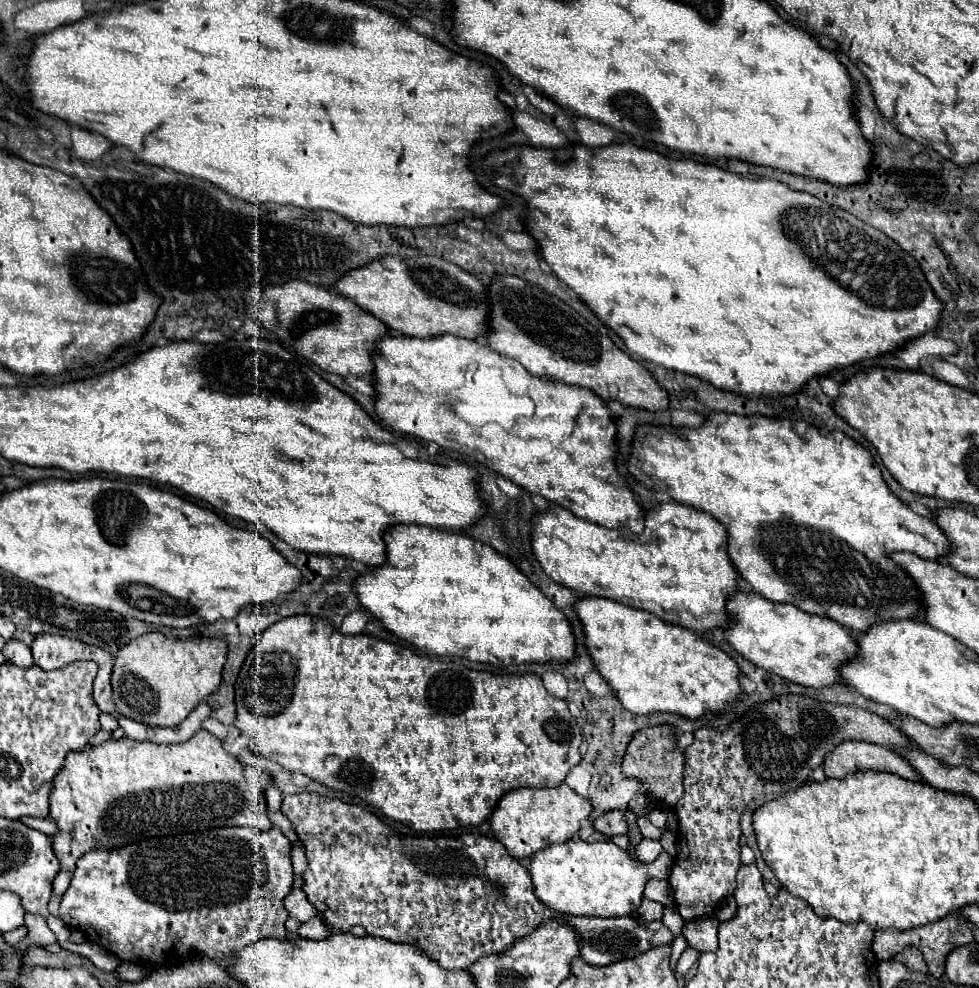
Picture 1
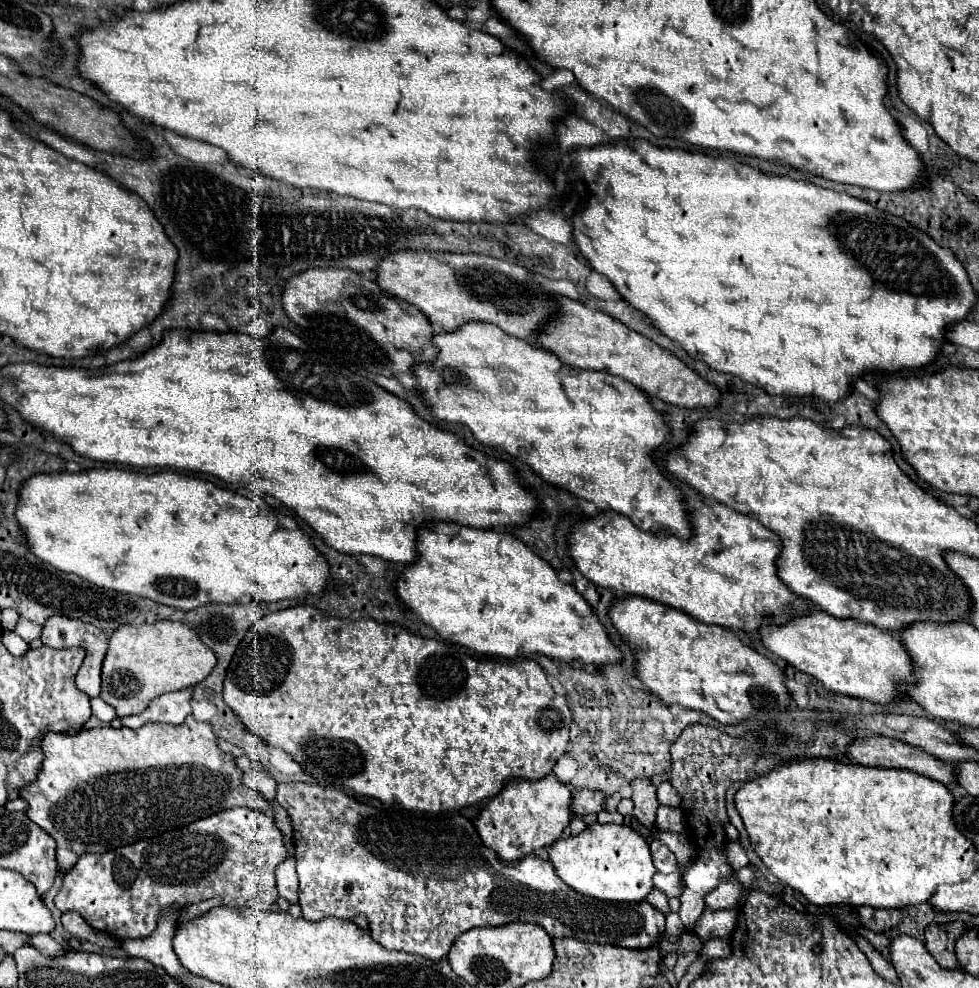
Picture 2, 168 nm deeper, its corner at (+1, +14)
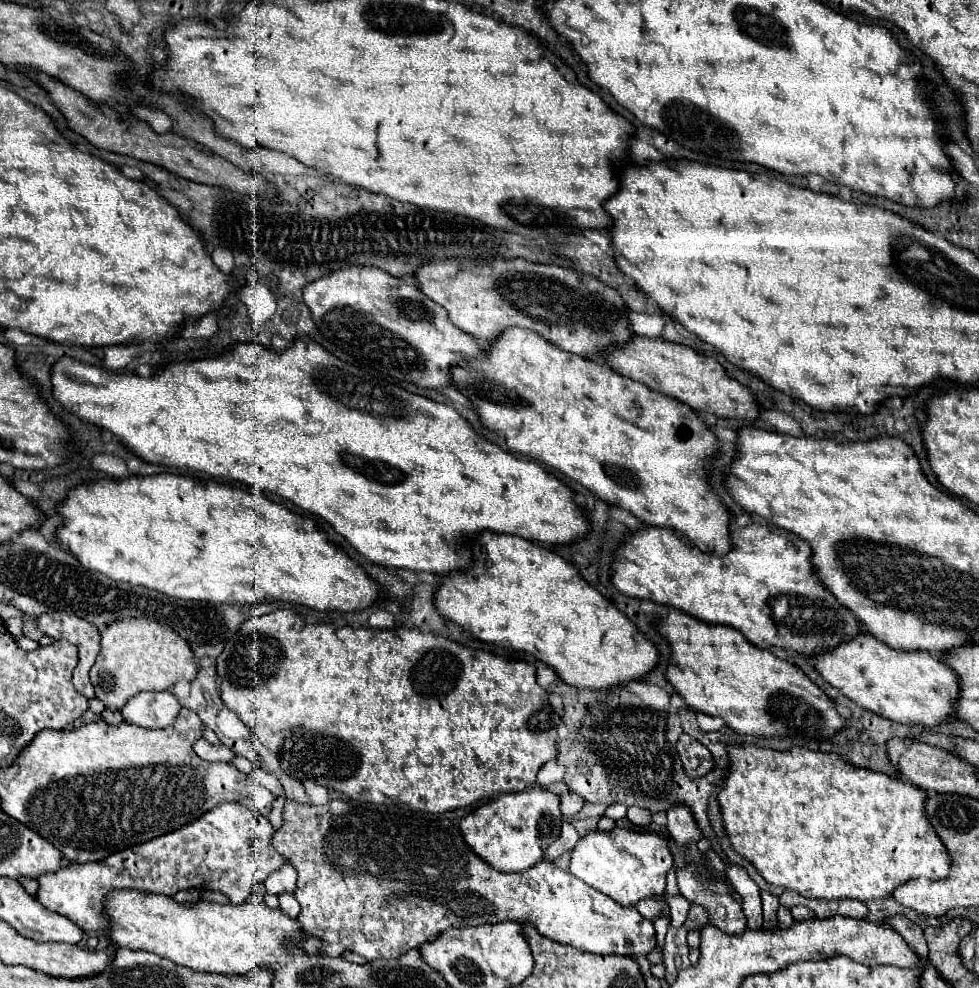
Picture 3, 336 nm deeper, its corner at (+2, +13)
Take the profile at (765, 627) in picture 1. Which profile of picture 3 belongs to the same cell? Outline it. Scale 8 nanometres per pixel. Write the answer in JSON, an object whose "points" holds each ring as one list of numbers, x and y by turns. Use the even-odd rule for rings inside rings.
{"points":[[863,633,841,645,809,657,817,673,835,689,843,691,859,707,897,723,933,727,953,715,957,699,957,675,931,651,897,651,873,635]]}

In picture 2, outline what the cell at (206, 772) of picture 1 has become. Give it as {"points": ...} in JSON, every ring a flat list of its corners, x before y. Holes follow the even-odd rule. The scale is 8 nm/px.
{"points":[[188,716,186,722,178,726,154,722,144,724,138,730,102,726,76,734,46,734,40,748,44,752,40,772,36,780,20,788,18,794,28,804,26,816,56,840,56,860,60,870,70,870,80,854,116,850,188,826,226,808,248,806,260,812,270,812,264,794,244,784,244,772,236,766,234,756,216,748,216,736,210,724,198,722,194,716]]}

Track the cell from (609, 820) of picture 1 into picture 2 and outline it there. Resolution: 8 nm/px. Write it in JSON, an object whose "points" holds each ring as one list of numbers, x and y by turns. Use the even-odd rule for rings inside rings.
{"points":[[572,790,572,804,570,804,570,812,574,816,584,816,584,814,592,814,592,812,600,812,602,810,602,802,604,802,604,794,602,792,592,792,592,790]]}

